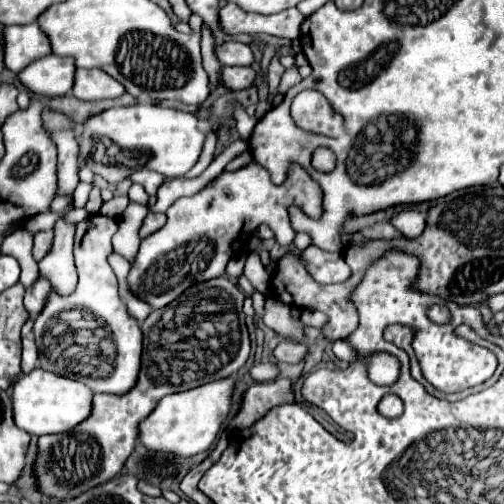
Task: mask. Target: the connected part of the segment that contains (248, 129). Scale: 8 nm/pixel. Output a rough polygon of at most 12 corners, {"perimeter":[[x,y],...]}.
{"perimeter":[[234,103],[233,117],[240,137],[248,140],[258,120]]}

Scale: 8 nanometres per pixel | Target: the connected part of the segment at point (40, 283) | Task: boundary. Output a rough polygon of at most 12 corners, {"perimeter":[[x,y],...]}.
{"perimeter":[[45,279],[25,291],[25,309],[37,317],[51,287]]}

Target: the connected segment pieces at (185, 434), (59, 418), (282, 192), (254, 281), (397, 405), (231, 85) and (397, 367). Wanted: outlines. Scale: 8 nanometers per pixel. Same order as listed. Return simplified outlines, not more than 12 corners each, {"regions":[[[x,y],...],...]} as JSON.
{"regions":[[[235,379],[163,397],[139,423],[149,453],[193,457],[229,415]],[[41,367],[13,383],[13,421],[63,433],[91,411],[91,391]],[[255,161],[177,199],[141,241],[129,291],[153,309],[223,275],[262,223],[287,207],[318,219],[298,164],[281,187]],[[247,253],[245,277],[257,291],[269,287],[269,275],[257,255]],[[394,394],[385,395],[378,412],[388,418],[404,411],[402,400]],[[223,67],[221,81],[231,91],[249,89],[251,67]],[[385,351],[367,355],[369,379],[393,385],[401,363]]]}

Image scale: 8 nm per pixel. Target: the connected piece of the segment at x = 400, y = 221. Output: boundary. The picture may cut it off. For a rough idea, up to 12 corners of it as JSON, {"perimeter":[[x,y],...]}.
{"perimeter":[[415,209],[395,213],[393,225],[405,237],[425,227],[425,215]]}

